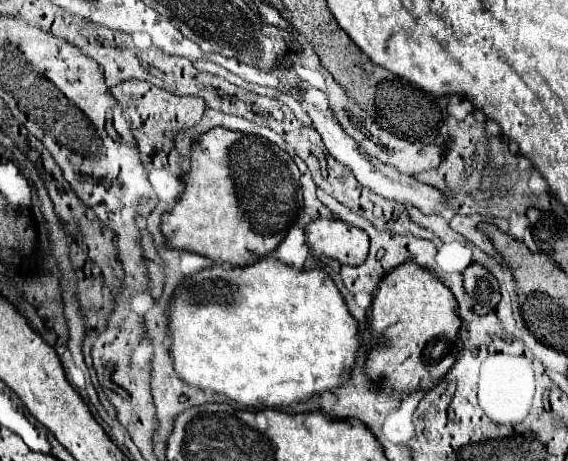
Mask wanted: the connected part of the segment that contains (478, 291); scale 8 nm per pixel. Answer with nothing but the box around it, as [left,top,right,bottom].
[464,264,500,314]

